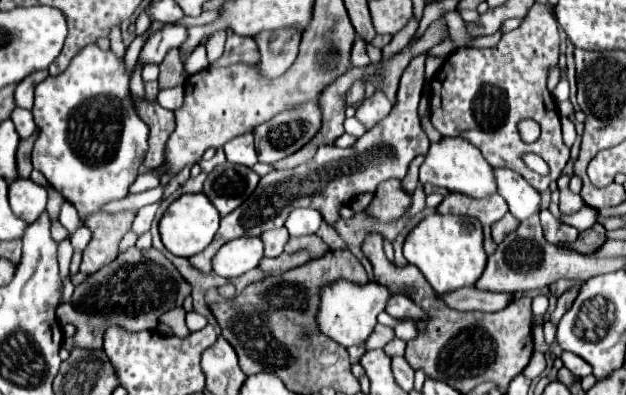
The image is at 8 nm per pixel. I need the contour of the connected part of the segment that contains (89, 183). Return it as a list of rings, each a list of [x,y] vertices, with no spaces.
[[[88,44],[68,64],[66,72],[48,76],[36,86],[36,102],[32,108],[40,128],[40,138],[32,150],[32,164],[40,170],[52,188],[56,188],[70,204],[76,206],[80,218],[98,212],[106,202],[120,200],[128,194],[128,186],[138,176],[138,166],[148,150],[148,126],[140,120],[130,94],[132,70],[112,50],[100,50]]]

